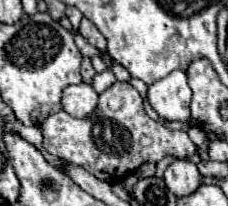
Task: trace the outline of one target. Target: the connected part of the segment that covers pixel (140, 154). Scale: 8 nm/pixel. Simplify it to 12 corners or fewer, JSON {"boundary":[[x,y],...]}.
{"boundary":[[130,82],[96,110],[60,110],[42,146],[100,180],[196,154],[184,130],[154,122]]}

